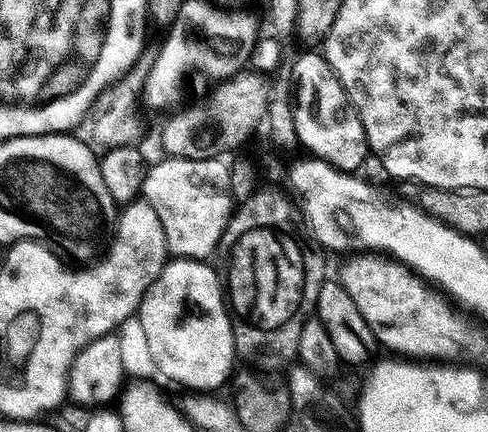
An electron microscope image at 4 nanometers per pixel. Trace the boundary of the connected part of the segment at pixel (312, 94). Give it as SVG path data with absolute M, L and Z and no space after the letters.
M306 50L306 53L294 64L294 88L292 103L298 143L307 148L311 157L328 162L334 168L351 174L368 157L368 145L362 119L346 97L338 75L330 69L325 55L318 50Z

